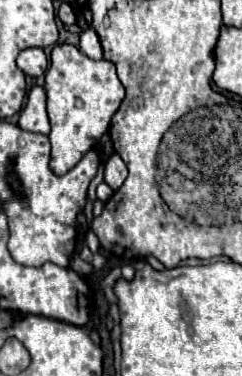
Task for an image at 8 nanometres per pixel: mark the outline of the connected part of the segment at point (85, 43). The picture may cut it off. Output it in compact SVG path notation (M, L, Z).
M87 28L83 34L81 34L81 42L79 42L79 48L93 60L101 60L103 58L103 50L101 50L101 42L97 38L97 32L93 28Z

